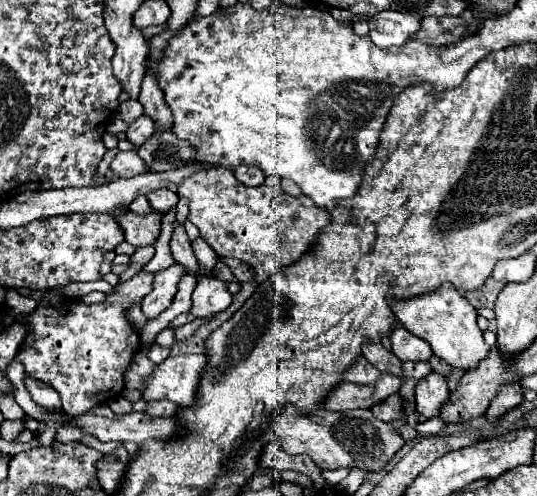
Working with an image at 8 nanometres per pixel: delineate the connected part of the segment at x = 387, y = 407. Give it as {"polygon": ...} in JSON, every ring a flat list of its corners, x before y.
{"polygon":[[398,393,396,395,390,395,386,401,374,405,372,407,372,413,380,421,386,421,386,423,400,419,404,415,404,399,402,399,402,395,398,395]]}

